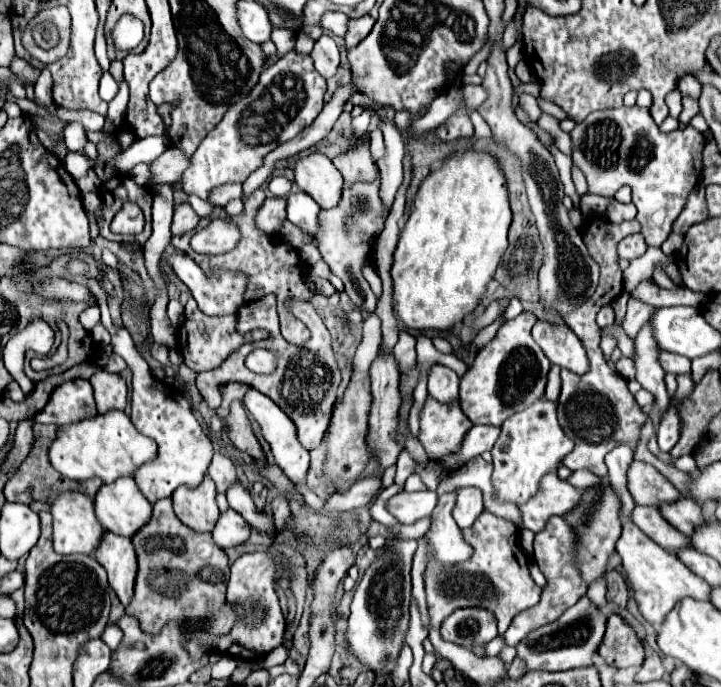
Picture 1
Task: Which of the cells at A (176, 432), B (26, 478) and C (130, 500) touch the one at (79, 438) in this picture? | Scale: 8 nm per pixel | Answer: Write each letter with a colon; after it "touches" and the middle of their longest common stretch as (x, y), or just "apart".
A: touches (146, 436)
B: touches (63, 474)
C: touches (119, 478)

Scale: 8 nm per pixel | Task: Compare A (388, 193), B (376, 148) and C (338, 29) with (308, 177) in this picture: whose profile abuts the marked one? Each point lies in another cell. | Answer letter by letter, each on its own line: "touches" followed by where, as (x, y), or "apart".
A: apart
B: apart
C: apart

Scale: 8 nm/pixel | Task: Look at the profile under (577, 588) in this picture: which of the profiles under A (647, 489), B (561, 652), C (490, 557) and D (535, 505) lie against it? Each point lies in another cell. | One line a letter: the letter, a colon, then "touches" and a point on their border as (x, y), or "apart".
A: apart
B: touches (552, 621)
C: touches (523, 610)
D: touches (547, 522)

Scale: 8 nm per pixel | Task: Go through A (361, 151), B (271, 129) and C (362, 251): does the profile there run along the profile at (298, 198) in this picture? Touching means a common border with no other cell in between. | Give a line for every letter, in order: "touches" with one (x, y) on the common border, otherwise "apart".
A: apart
B: apart
C: touches (317, 224)

